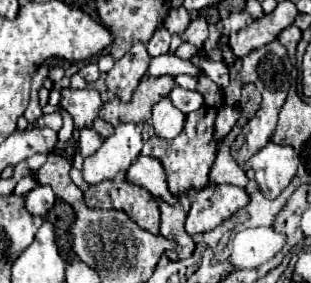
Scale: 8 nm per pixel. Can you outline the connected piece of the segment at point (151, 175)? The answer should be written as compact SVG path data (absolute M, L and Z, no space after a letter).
M140 154L140 158L136 158L130 164L130 168L126 170L126 180L134 182L136 186L146 188L154 198L160 198L160 200L164 200L168 204L178 202L178 198L170 194L170 190L166 186L164 168L156 158Z

